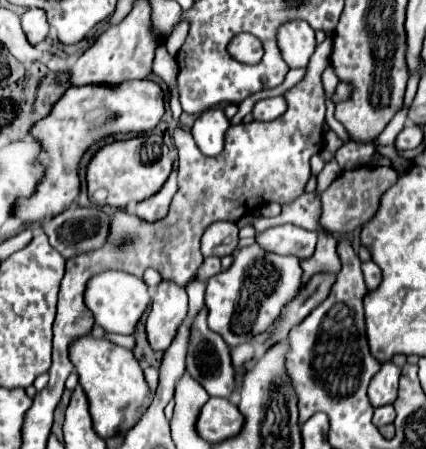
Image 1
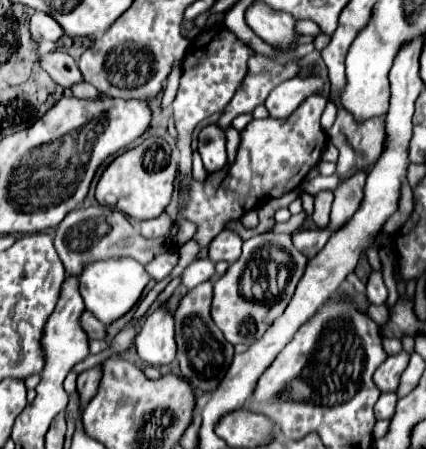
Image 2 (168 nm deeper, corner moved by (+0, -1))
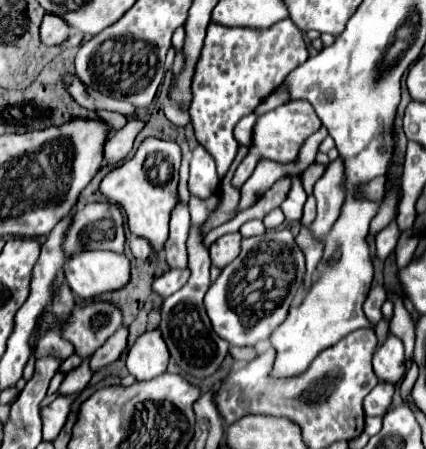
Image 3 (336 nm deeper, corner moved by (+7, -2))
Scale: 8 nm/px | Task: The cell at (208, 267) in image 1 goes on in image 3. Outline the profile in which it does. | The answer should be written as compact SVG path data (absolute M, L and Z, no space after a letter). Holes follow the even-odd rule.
M172 268L154 280L154 292L160 294L162 298L168 298L188 282L188 276L190 268Z

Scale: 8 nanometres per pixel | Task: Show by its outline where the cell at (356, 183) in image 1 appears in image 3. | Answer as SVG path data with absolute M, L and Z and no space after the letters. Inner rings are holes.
M308 196L306 206L304 206L304 216L302 216L302 224L312 224L312 220L316 218L316 198Z

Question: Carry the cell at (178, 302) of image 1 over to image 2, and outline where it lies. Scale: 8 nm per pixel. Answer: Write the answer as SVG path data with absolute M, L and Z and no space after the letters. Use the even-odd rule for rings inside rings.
M161 305L143 323L135 339L137 355L155 367L169 365L175 359L175 321L173 313Z

